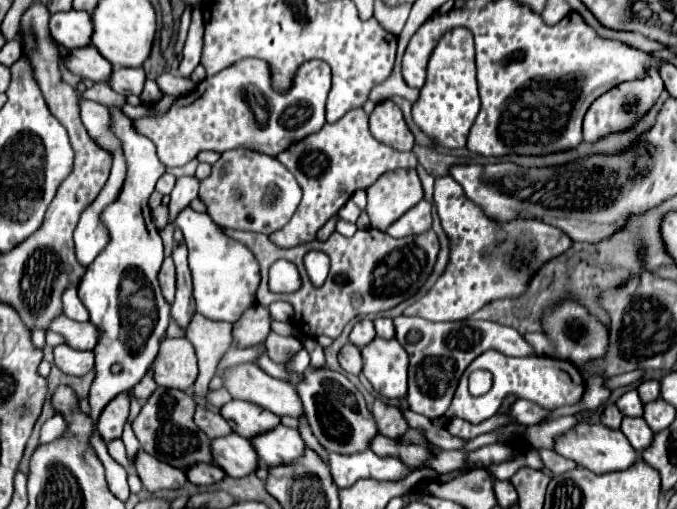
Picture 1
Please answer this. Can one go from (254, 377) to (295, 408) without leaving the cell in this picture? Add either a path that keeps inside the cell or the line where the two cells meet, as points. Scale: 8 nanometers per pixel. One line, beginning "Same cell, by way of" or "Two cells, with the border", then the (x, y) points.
Same cell, by way of (271, 396)

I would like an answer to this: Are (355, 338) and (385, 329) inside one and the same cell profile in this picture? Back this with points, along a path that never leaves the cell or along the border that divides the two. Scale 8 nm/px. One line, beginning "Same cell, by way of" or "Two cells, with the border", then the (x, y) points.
Two cells, with the border (373, 318), (376, 336)

